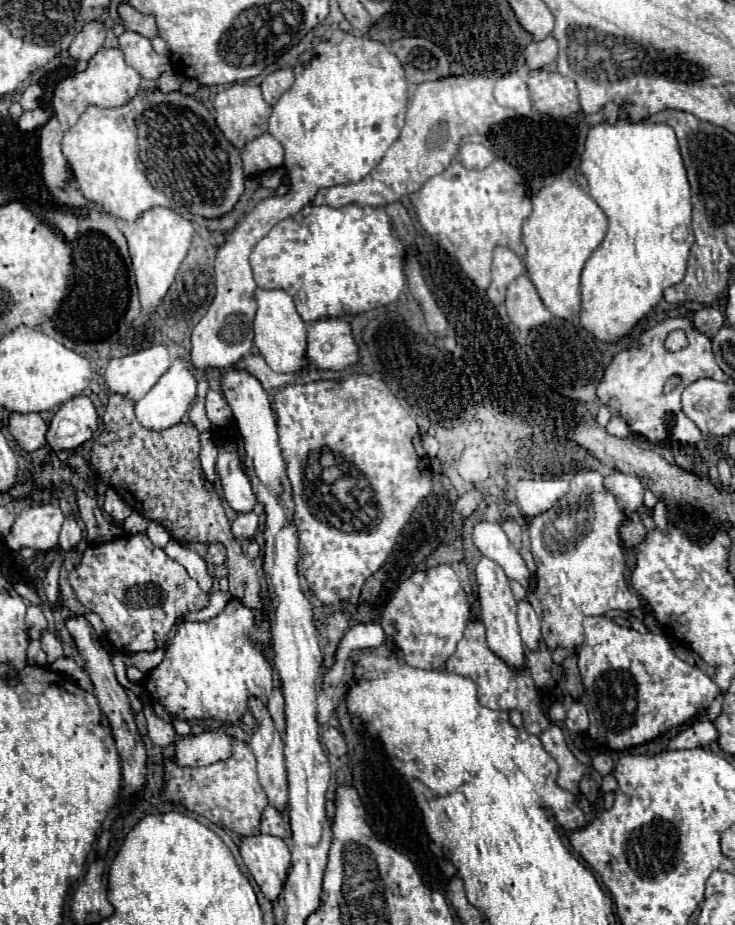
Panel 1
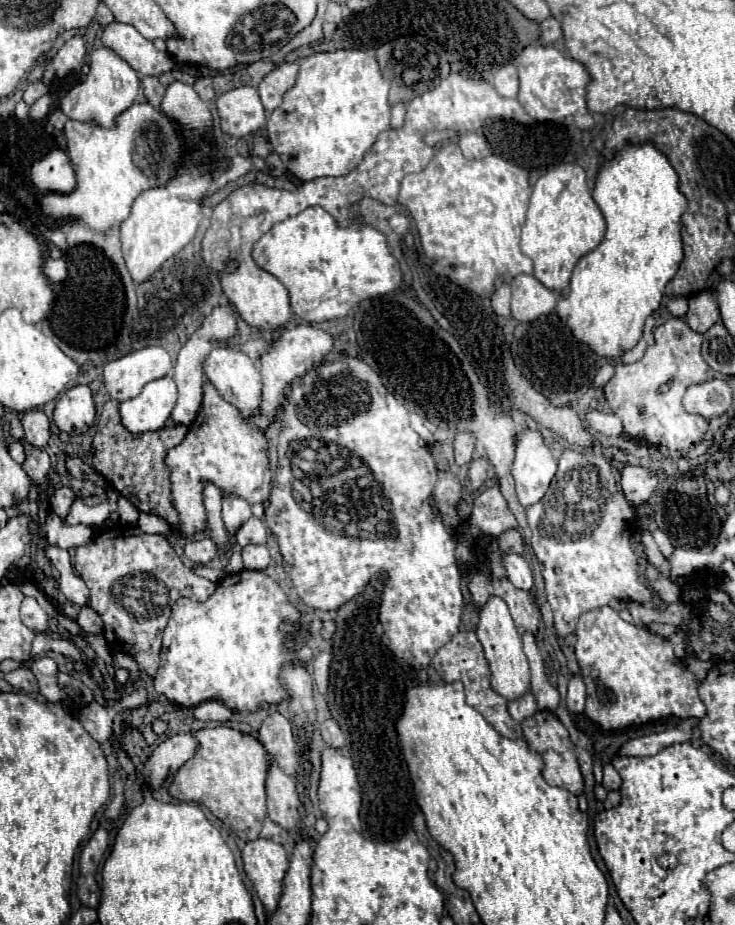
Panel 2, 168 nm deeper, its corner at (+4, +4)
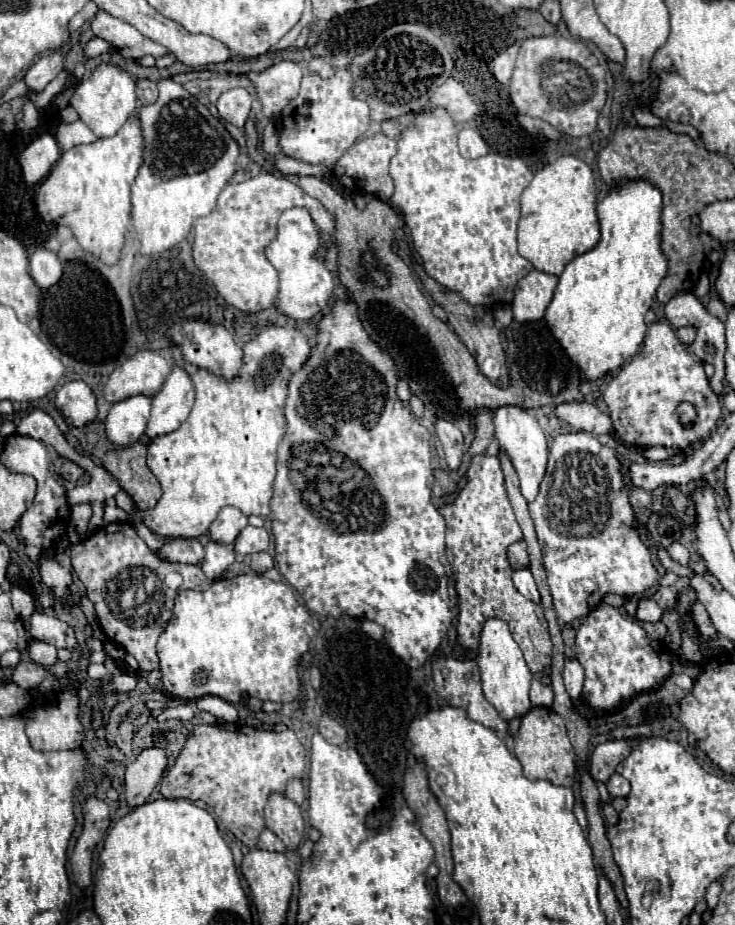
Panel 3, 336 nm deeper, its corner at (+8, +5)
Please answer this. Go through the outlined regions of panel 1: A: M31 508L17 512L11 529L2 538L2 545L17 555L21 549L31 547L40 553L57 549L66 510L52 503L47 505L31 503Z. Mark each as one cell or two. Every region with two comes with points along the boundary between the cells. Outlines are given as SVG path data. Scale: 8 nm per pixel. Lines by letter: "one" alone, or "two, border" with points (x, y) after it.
A: one

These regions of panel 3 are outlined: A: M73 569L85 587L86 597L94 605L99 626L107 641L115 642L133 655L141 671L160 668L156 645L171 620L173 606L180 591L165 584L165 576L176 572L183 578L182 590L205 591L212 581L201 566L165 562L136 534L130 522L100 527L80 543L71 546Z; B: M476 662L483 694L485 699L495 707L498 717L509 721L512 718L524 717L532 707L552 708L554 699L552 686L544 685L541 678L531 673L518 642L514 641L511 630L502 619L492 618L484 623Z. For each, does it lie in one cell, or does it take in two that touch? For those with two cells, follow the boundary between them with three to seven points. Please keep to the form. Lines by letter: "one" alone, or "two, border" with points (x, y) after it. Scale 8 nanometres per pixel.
A: one
B: two, border (535, 675), (529, 687), (529, 700), (532, 706)

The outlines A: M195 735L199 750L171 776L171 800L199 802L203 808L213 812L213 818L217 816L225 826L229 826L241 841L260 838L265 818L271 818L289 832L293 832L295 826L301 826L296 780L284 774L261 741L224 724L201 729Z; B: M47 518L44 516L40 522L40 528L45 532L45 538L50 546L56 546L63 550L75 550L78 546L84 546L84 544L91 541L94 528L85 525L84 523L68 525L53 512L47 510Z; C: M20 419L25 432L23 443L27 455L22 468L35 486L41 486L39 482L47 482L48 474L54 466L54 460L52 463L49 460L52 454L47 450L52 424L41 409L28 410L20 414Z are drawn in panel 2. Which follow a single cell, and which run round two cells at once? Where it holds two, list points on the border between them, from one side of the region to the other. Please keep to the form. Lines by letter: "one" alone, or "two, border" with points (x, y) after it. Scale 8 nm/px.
A: two, border (271, 756), (268, 759), (264, 782), (265, 808), (268, 817)
B: one
C: two, border (23, 442), (26, 441), (37, 448), (46, 449)

